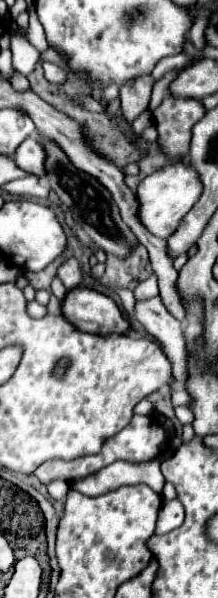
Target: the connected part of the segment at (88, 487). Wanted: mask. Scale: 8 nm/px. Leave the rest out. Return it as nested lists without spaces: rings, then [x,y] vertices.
[[[116,461],[78,482],[70,489],[96,497],[124,485],[148,484],[154,492],[162,492],[164,476],[160,472],[160,462]]]

